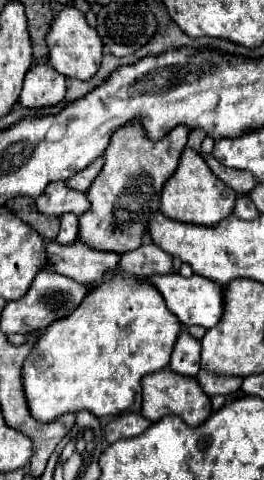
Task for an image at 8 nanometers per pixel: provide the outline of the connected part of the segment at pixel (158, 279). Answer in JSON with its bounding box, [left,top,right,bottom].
[145,274,223,328]

